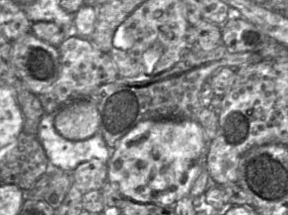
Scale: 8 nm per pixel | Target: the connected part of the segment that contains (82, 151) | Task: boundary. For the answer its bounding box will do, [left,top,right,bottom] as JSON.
[37,114,112,173]

